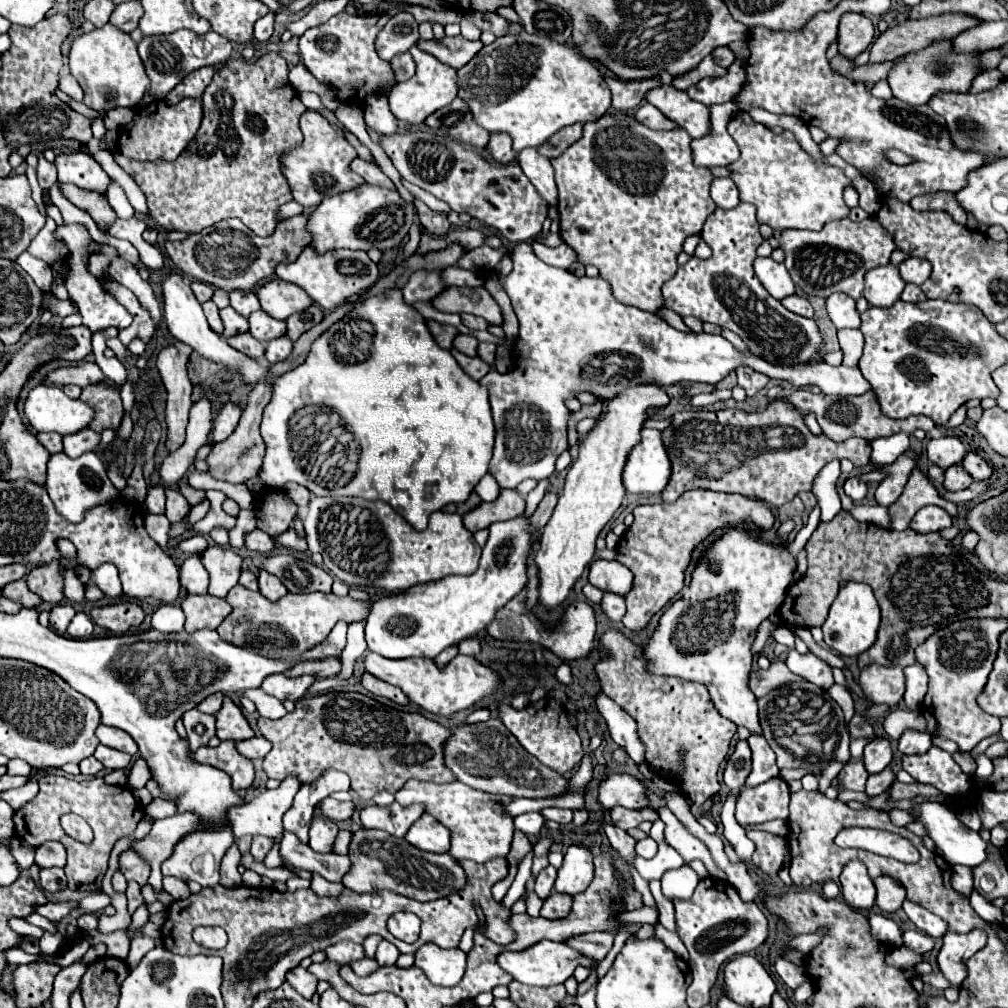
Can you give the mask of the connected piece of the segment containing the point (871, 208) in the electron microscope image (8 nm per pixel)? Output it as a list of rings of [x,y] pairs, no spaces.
[[[838,154],[828,156],[826,162],[838,166],[840,170],[844,170],[844,172],[848,174],[850,180],[854,180],[856,190],[858,190],[858,194],[860,194],[860,206],[862,206],[870,216],[876,216],[876,212],[878,212],[878,208],[880,208],[880,200],[878,200],[878,194],[874,192],[874,186],[870,186],[870,182],[864,180],[864,178],[858,174],[858,170],[856,170],[854,166],[850,166],[846,160],[842,160]]]

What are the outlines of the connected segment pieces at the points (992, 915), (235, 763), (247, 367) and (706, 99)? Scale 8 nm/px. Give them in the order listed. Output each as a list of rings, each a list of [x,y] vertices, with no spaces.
[[[972,892],[972,896],[970,896],[970,904],[972,904],[974,912],[978,912],[978,916],[982,916],[986,922],[996,922],[996,924],[1000,924],[1000,922],[1004,920],[1000,908],[992,906],[992,904],[990,904],[984,896],[980,896],[978,892]]]
[[[220,742],[218,748],[202,746],[194,752],[194,760],[222,768],[232,778],[234,790],[246,790],[254,780],[254,766],[248,758],[236,752],[236,742]]]
[[[166,274],[164,280],[162,280],[162,296],[164,296],[164,316],[166,316],[166,326],[170,330],[170,334],[192,346],[196,352],[200,352],[204,358],[208,360],[214,360],[214,362],[222,362],[226,364],[228,370],[232,372],[238,372],[248,384],[256,384],[258,380],[262,380],[262,374],[266,374],[266,366],[244,356],[242,352],[234,350],[220,334],[214,334],[212,328],[208,326],[206,322],[206,316],[202,312],[202,306],[200,302],[196,300],[192,288],[190,288],[190,280],[184,278],[182,274]]]
[[[738,60],[732,64],[732,72],[728,72],[722,78],[702,78],[698,84],[694,84],[692,88],[686,90],[686,94],[696,100],[702,102],[704,106],[712,106],[712,104],[724,104],[728,100],[732,100],[744,86],[746,82],[746,62]]]

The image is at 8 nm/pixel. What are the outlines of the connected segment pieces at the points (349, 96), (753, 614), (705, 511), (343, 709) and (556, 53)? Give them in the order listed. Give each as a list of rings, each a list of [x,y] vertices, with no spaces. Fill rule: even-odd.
[[[420,5],[406,8],[398,7],[383,14],[348,14],[348,12],[340,12],[340,14],[332,16],[328,22],[324,22],[316,28],[310,28],[302,34],[300,54],[304,58],[306,68],[310,70],[312,76],[316,76],[318,82],[330,86],[330,90],[338,96],[340,102],[362,106],[366,96],[374,94],[380,86],[386,86],[386,82],[394,82],[394,72],[392,72],[390,64],[380,60],[376,50],[374,50],[374,38],[384,28],[384,24],[390,20],[392,15],[402,11],[412,14],[419,24],[422,22],[430,22],[430,24],[438,22],[438,24],[446,26],[446,24],[462,20],[460,12],[454,12],[450,8],[430,10],[430,8],[424,8]]]
[[[738,528],[726,530],[700,556],[700,562],[692,570],[690,586],[682,590],[680,598],[674,600],[660,618],[658,630],[644,646],[644,656],[650,660],[650,666],[646,670],[706,684],[712,702],[716,704],[722,716],[730,718],[736,726],[748,728],[750,734],[760,734],[762,728],[758,722],[756,696],[748,688],[748,672],[752,668],[750,648],[758,634],[758,626],[770,614],[778,612],[778,608],[782,606],[788,588],[794,584],[794,576],[792,576],[794,570],[796,570],[796,558],[784,546],[764,544],[746,530],[738,530]]]
[[[688,490],[672,504],[642,504],[636,506],[632,514],[634,522],[616,548],[616,560],[634,574],[634,588],[626,596],[628,610],[622,618],[622,624],[628,630],[644,630],[650,618],[684,588],[684,572],[690,564],[690,554],[710,532],[728,528],[730,520],[750,520],[764,530],[774,524],[774,514],[766,502],[714,490]]]
[[[330,692],[302,698],[296,702],[296,710],[280,720],[258,718],[258,728],[262,736],[272,742],[272,750],[264,758],[264,772],[268,778],[284,780],[294,774],[306,784],[314,782],[324,770],[334,768],[350,776],[352,790],[364,800],[370,800],[382,790],[394,794],[410,778],[428,782],[456,780],[442,756],[442,744],[450,738],[448,728],[422,714],[408,714],[382,706],[364,694]]]
[[[528,32],[496,38],[462,66],[458,70],[458,96],[490,134],[510,134],[516,152],[528,146],[538,148],[564,126],[594,122],[612,104],[610,88],[594,60],[568,44]]]

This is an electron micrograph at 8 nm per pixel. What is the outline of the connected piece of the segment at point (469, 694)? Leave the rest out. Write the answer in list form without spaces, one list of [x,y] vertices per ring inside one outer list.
[[[372,652],[370,656],[366,656],[366,660],[362,660],[362,672],[368,672],[392,686],[402,688],[404,694],[414,704],[418,704],[420,708],[432,714],[444,714],[444,716],[472,706],[474,702],[482,700],[484,696],[492,694],[498,688],[498,676],[494,670],[486,668],[484,664],[476,662],[470,656],[460,656],[460,654],[444,670],[440,670],[430,658],[390,660]]]

